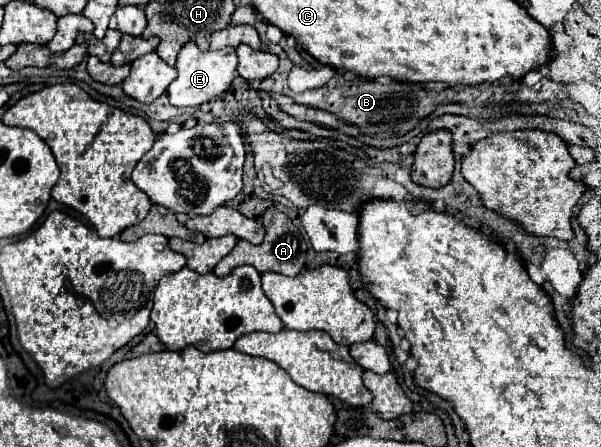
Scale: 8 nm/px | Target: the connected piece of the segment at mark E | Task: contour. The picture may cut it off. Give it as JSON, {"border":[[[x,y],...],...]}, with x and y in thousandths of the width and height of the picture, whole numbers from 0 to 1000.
{"border":[[[314,94],[298,116],[291,152],[298,170],[278,197],[281,228],[288,237],[334,237],[338,228],[348,228],[384,197],[384,183],[394,170],[394,121],[391,107],[334,116],[321,94]]]}

